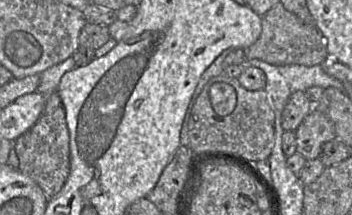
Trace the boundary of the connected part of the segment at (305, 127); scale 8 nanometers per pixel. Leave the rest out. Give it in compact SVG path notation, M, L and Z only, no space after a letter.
M314 109L295 130L296 151L306 160L318 158L325 142L336 137L332 121L323 112Z

